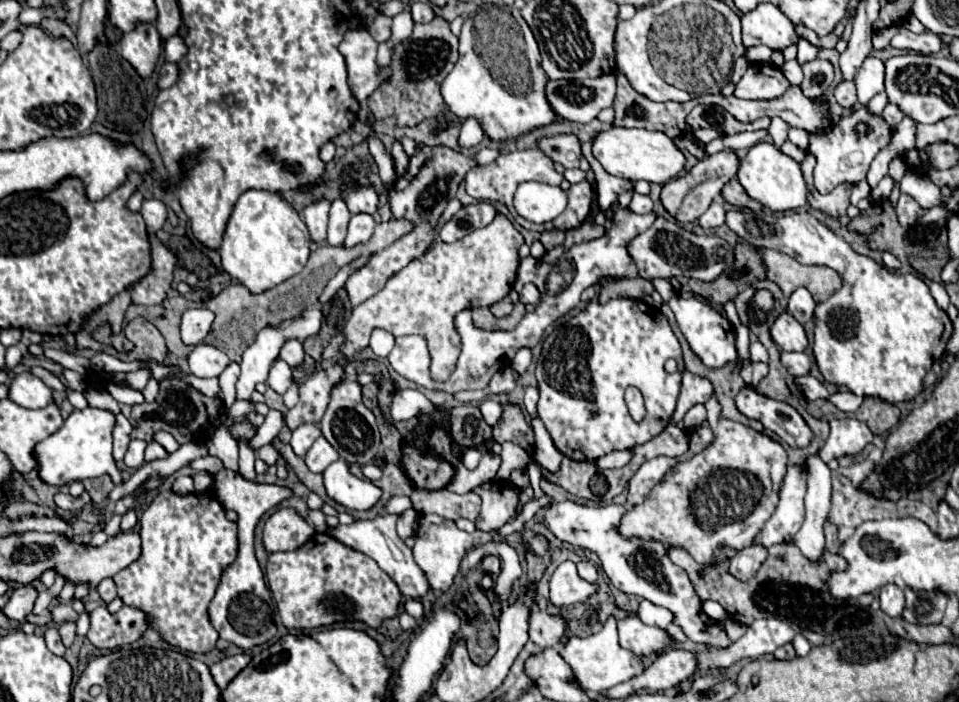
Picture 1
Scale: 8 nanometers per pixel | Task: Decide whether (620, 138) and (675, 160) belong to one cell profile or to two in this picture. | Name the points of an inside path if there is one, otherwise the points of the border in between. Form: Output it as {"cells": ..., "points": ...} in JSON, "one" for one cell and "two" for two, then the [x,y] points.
{"cells":"one","points":[[646,159]]}

